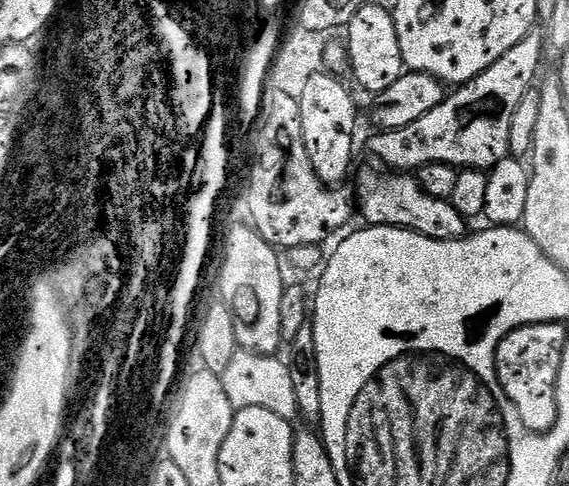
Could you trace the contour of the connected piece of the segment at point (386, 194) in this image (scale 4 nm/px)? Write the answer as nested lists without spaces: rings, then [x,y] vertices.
[[[367,170],[353,186],[357,199],[357,214],[364,218],[367,226],[396,226],[402,230],[412,230],[414,234],[424,234],[433,240],[452,242],[454,238],[466,238],[469,233],[469,222],[453,208],[445,198],[429,196],[419,186],[418,177],[407,172],[383,172]]]

